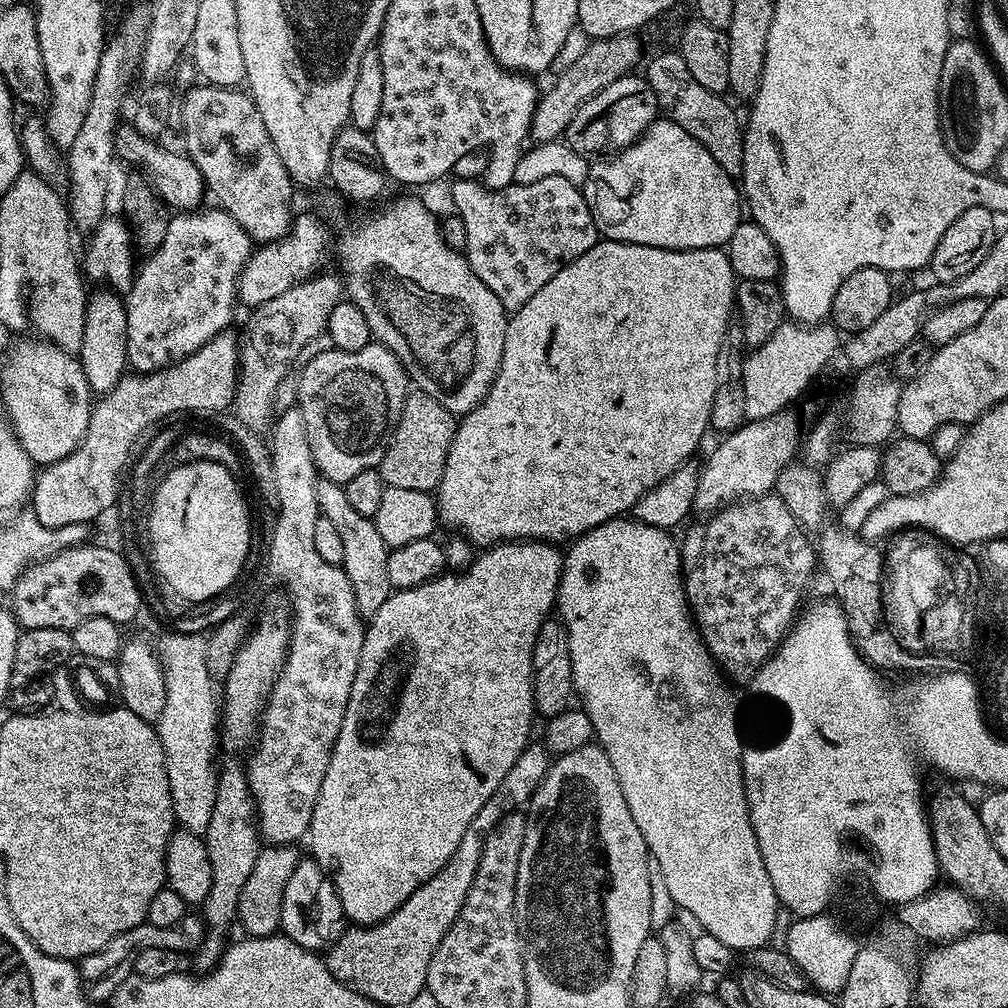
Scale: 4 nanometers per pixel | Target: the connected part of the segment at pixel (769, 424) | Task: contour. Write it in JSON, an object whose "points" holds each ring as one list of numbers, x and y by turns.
{"points":[[785,410,774,414,770,418,761,420,748,420,736,431,727,433,721,444,708,456,705,464,699,465,700,477,698,490,694,494,693,509,700,514,719,512,721,508,737,503,745,498,769,495,778,482,778,474,790,463,793,463,795,452,802,446,802,432,800,436,800,420,795,416,795,411]]}

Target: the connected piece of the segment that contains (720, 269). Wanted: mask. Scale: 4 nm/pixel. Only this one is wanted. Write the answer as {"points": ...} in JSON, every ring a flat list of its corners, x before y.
{"points":[[603,238,597,239,596,245,590,250,586,250,586,254,574,258,574,262,570,262,565,268,558,270,558,274,554,274,554,278,550,278,550,282,546,282,546,286,542,286,542,290,538,290,538,294,534,294,534,298,530,298,530,302,526,302,521,308,515,309,515,311,511,313,508,329,506,330,506,346,502,350,502,362,500,363,498,374,490,386,486,398,473,412,463,413,462,419,456,425,456,433,450,444,450,454,446,456,446,466,442,470,440,485,436,487,434,493,436,515,439,523,443,525,443,527,445,524,446,527,453,528,453,533,462,534,464,539,473,546,491,546,493,544,503,544,510,540,543,540,545,542,561,542,560,540,565,540,565,542,568,542,577,536,594,530,598,526,602,526,608,520,615,520,623,517,625,514,631,513,633,509,635,509,636,503,640,501,650,489,654,486,658,486,666,478,670,478,670,474,674,474,674,470,678,470,693,459,692,455,695,454,696,447,699,446,700,439,704,436,704,431,709,431,711,407,714,401,715,390,722,381,722,374,720,374,716,367,722,364,722,345,724,336,729,330,730,321,734,316,737,283,738,278,732,273,732,267,728,261,728,253,724,248,670,250,669,248,627,244,626,242,606,240]]}

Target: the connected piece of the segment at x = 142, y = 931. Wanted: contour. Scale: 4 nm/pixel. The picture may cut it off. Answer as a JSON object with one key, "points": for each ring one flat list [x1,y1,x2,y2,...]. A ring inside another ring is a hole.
{"points":[[195,914,184,916,182,922,178,922,174,926,154,926,147,922,134,926,130,930,110,938,110,942,106,942,106,946,102,946,102,950,79,961,80,984,84,988,84,995,97,1002,111,1001,118,986,122,986,122,982,126,982,126,978,133,975,134,958,138,958,138,954,142,954,142,950,165,949,181,954,192,954,204,941,205,935,206,925,200,916,195,916]]}

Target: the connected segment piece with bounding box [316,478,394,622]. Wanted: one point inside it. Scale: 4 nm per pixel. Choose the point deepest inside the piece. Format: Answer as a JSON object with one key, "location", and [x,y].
{"location":[364,559]}

